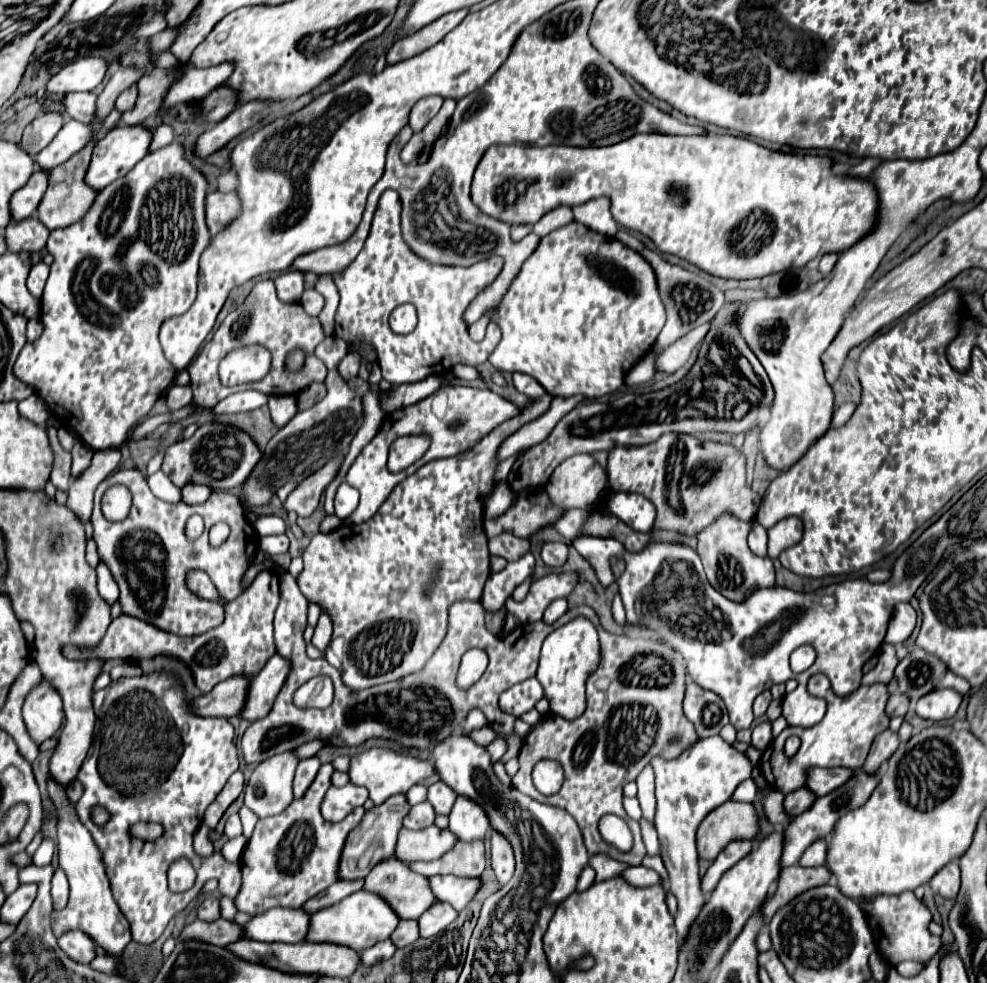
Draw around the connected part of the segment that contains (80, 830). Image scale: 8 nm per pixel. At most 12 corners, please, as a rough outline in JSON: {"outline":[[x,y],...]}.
{"outline":[[48,774],[68,906],[52,930],[82,930],[112,956],[132,940],[100,850]]}

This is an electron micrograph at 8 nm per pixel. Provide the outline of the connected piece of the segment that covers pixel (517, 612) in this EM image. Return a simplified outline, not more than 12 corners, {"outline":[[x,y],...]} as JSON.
{"outline":[[552,572],[532,586],[522,602],[506,608],[522,624],[542,620],[548,604],[568,596],[580,576]]}

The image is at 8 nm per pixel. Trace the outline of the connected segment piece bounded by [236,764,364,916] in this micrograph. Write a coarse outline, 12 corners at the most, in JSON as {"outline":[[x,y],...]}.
{"outline":[[332,764],[258,820],[240,862],[240,912],[300,908],[338,882],[364,808],[322,818]]}

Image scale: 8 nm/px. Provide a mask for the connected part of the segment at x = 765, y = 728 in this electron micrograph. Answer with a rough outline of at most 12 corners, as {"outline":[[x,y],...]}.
{"outline":[[770,722],[752,730],[752,746],[764,750],[772,740]]}

